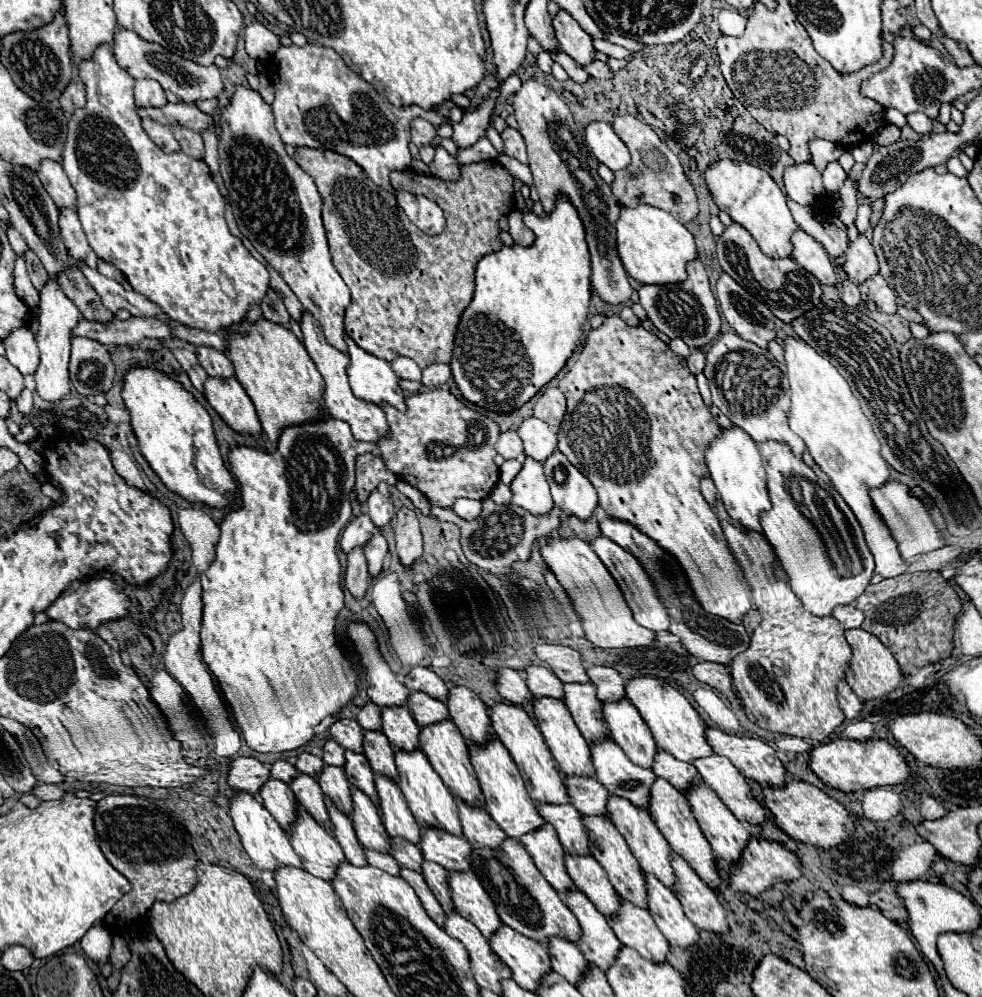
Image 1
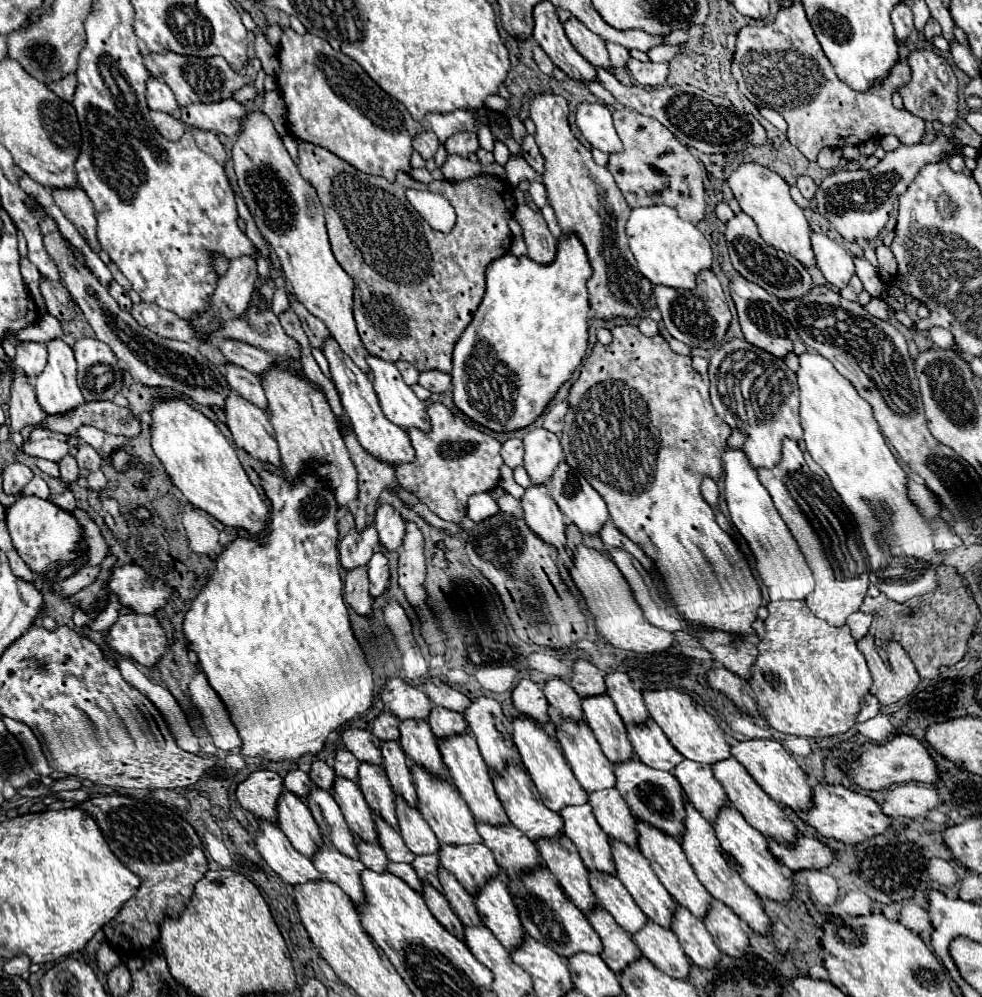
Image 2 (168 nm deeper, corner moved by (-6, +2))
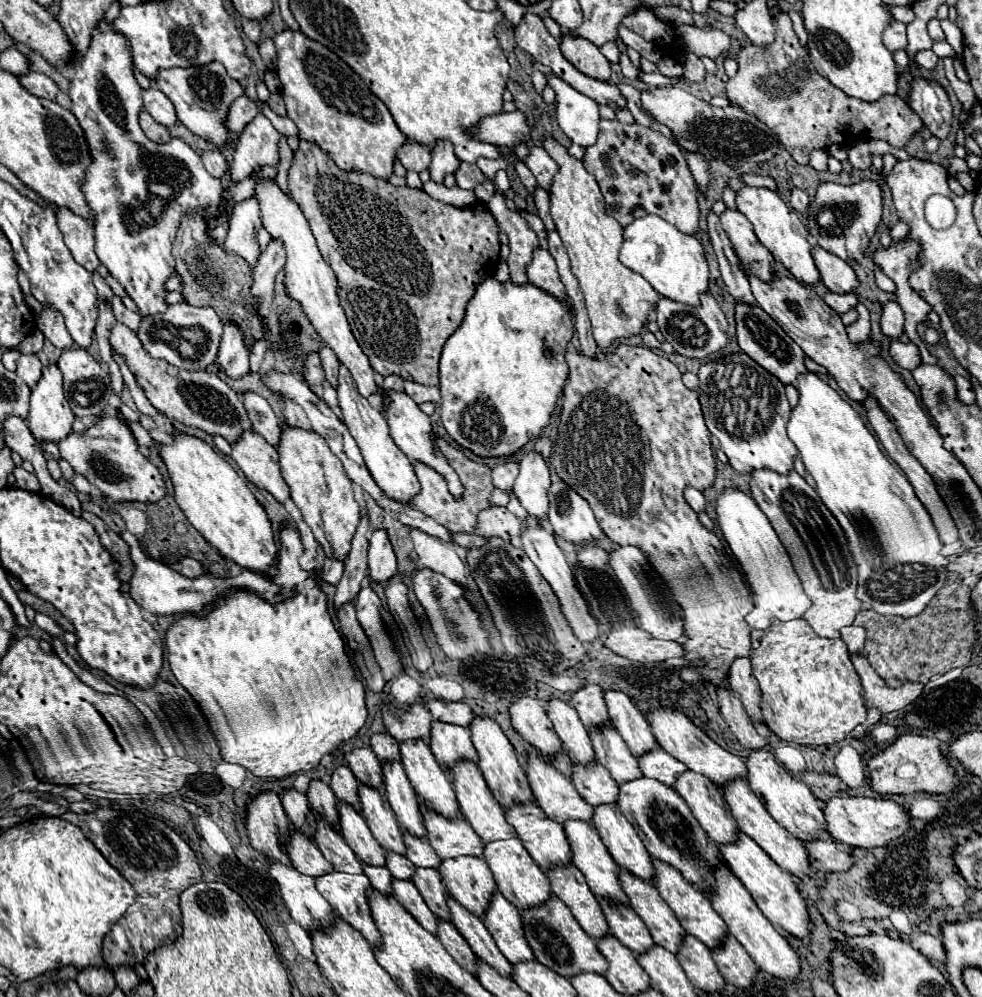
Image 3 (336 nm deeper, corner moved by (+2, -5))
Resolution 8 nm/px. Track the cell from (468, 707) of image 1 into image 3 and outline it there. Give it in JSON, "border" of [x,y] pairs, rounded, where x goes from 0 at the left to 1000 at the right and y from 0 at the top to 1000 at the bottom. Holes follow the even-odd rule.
{"border":[[[484,718],[482,724],[478,726],[478,732],[480,732],[480,744],[488,758],[486,768],[492,774],[492,780],[498,786],[504,802],[512,810],[518,810],[522,804],[541,804],[541,788],[537,784],[537,778],[526,762],[524,750],[520,748],[508,726],[498,718]]]}

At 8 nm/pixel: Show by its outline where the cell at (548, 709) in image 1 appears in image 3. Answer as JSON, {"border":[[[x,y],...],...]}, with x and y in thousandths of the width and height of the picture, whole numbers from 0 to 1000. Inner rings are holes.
{"border":[[[608,764],[604,766],[584,766],[584,780],[586,792],[592,796],[596,804],[602,808],[608,806],[622,806],[630,798],[630,788],[622,780],[620,772]]]}

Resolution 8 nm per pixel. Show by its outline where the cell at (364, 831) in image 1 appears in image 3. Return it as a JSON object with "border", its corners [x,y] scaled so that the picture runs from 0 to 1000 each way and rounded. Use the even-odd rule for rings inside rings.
{"border":[[[394,855],[392,857],[392,863],[394,863],[394,873],[400,877],[400,881],[408,881],[408,883],[419,883],[421,875],[423,875],[423,869],[410,859],[410,857],[404,857],[404,855]]]}

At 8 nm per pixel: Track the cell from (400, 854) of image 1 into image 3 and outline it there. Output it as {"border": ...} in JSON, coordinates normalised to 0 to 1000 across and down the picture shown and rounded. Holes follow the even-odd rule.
{"border":[[[425,871],[419,883],[425,889],[425,893],[429,895],[437,913],[445,921],[457,923],[457,911],[455,911],[455,905],[453,905],[455,895],[453,895],[453,889],[449,885],[447,875],[443,871]]]}

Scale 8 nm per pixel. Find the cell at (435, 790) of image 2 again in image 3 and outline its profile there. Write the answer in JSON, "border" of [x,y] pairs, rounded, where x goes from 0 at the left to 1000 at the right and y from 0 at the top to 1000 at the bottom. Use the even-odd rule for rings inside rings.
{"border":[[[429,806],[429,816],[435,832],[433,841],[437,843],[437,847],[441,849],[441,853],[449,863],[471,859],[471,857],[478,857],[478,859],[492,857],[490,841],[482,835],[482,830],[471,818],[455,820],[443,814],[435,806]]]}

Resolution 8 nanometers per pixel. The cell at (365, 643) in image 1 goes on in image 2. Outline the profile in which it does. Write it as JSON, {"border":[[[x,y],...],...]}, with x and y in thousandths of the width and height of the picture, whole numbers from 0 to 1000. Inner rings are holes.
{"border":[[[406,679],[394,683],[388,703],[404,721],[435,721],[437,711],[441,711],[441,705],[429,691],[408,683]]]}

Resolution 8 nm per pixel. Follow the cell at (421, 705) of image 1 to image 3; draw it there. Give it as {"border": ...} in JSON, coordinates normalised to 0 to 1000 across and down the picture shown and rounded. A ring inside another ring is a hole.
{"border":[[[441,722],[437,750],[451,770],[459,770],[469,760],[486,764],[486,758],[482,758],[482,746],[478,746],[478,732],[471,728]]]}

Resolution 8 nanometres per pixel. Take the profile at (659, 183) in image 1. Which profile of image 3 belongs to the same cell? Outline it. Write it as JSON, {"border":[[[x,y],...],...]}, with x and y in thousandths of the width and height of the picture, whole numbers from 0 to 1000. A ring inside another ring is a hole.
{"border":[[[612,120],[610,140],[598,148],[594,164],[608,179],[618,213],[632,227],[643,225],[647,219],[669,215],[698,235],[712,231],[710,185],[696,152],[673,132],[649,122],[634,124],[630,120]]]}

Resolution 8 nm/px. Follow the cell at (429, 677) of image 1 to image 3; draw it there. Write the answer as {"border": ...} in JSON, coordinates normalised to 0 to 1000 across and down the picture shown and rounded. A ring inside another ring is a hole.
{"border":[[[435,702],[435,712],[441,716],[447,724],[478,728],[478,722],[482,722],[482,712],[474,704],[453,704],[453,702]]]}

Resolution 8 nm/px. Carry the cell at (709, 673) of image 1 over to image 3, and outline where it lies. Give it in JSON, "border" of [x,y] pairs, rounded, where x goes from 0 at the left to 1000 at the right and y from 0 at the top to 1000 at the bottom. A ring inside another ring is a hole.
{"border":[[[730,688],[730,708],[732,708],[732,714],[738,720],[740,728],[744,730],[744,734],[755,744],[755,748],[759,748],[763,752],[773,752],[781,746],[781,740],[771,736],[771,732],[769,732],[763,716],[759,714],[755,702],[742,690]]]}

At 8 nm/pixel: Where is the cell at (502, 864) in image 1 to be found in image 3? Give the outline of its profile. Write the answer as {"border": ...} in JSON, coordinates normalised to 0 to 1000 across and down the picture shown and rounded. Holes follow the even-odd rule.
{"border":[[[561,899],[557,905],[553,905],[549,909],[531,913],[531,923],[533,923],[535,941],[545,957],[545,961],[551,967],[555,967],[557,971],[563,971],[567,977],[571,977],[575,981],[581,981],[590,975],[616,977],[618,963],[608,953],[608,943],[594,935],[594,931],[588,927],[588,923],[579,915],[579,911],[569,901]]]}

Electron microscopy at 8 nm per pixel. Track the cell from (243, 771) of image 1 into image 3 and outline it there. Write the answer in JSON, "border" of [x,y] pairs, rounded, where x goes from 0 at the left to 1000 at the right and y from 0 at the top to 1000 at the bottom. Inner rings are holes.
{"border":[[[264,794],[252,806],[249,828],[256,849],[260,853],[268,855],[272,861],[294,867],[294,859],[290,853],[294,841],[294,822],[280,794]]]}

